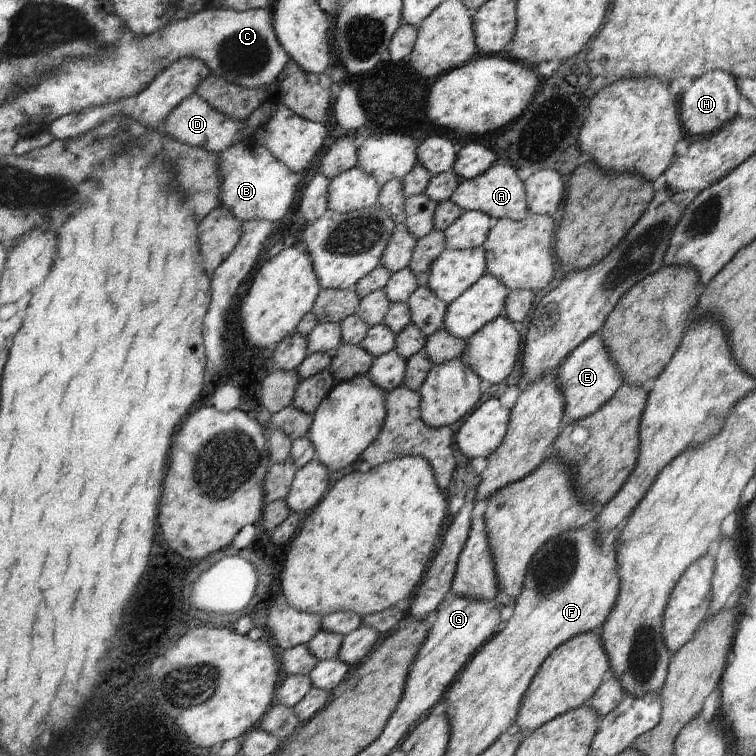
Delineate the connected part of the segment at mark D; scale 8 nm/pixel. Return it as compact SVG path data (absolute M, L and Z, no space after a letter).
M195 92L188 94L188 97L170 111L160 129L162 133L181 143L200 147L208 152L217 154L220 154L230 145L241 142L248 136L254 136L255 132L255 130L251 131L244 121L232 120L230 117L218 112L216 108L212 108Z

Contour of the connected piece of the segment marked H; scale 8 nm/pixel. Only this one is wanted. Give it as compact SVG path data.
M713 70L694 79L689 90L679 97L679 118L685 134L702 137L719 131L738 112L741 92L735 80L727 72Z

